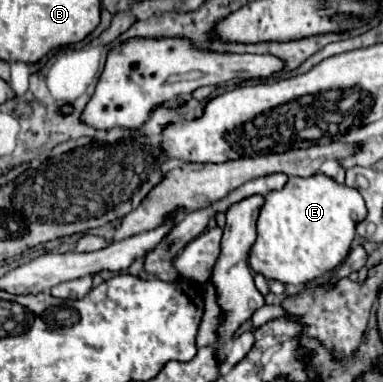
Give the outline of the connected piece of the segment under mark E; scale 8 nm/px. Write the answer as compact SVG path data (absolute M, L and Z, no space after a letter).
M317 173L311 177L291 177L287 185L279 191L265 195L265 203L257 221L257 241L249 253L249 265L253 271L265 275L267 279L277 279L283 285L305 285L317 277L331 273L337 265L343 263L351 249L355 237L355 227L367 215L365 201L357 189L337 183L335 179Z

